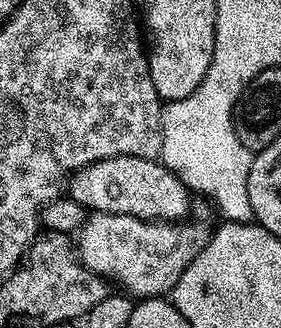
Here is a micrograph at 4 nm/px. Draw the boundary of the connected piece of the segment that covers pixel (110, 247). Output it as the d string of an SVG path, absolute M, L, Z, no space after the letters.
M93 212L78 230L80 262L109 282L124 285L123 292L133 298L164 297L208 242L209 226L191 221L143 221L134 215Z

